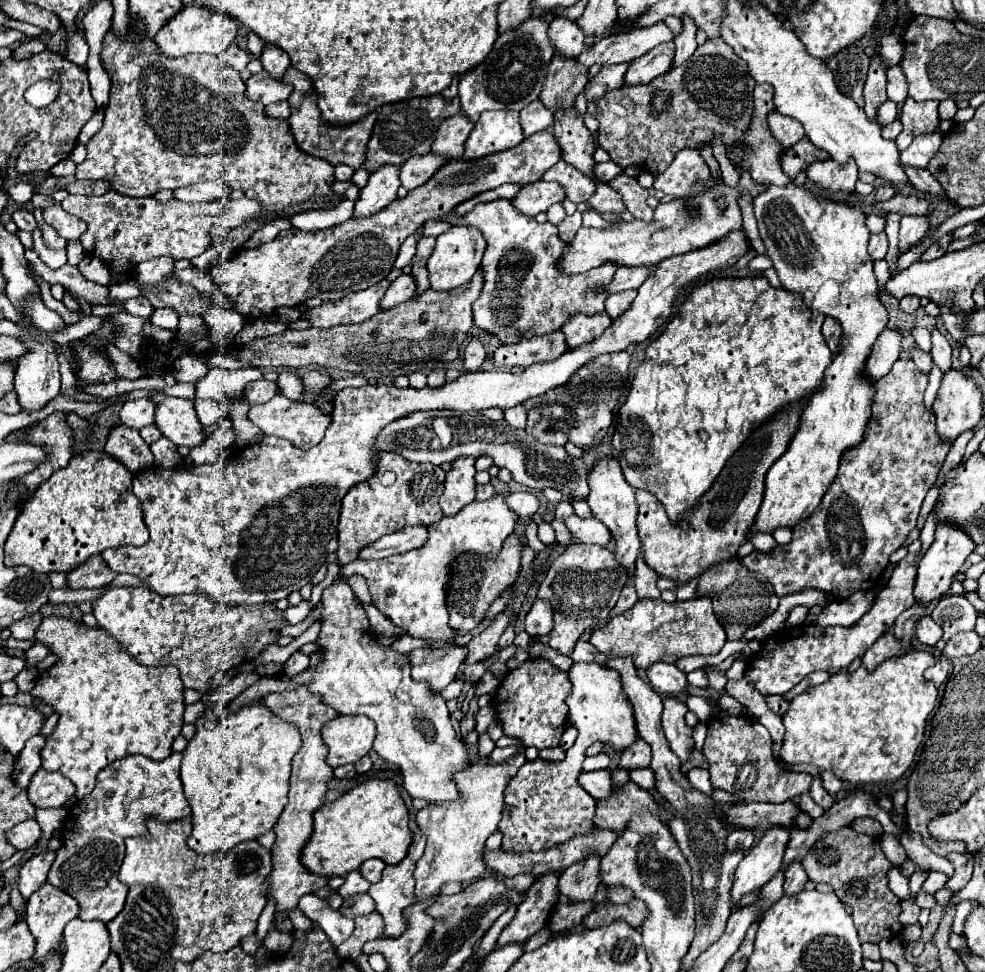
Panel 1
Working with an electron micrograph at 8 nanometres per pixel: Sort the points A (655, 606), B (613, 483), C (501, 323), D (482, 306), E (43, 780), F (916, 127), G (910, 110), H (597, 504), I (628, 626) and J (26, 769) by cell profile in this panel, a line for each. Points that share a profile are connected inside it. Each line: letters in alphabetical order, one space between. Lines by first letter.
A I
B H
C D
E
F G
J

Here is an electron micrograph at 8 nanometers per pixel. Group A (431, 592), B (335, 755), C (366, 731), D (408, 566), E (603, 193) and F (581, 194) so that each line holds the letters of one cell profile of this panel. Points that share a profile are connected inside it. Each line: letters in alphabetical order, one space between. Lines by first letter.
A D
B C
E
F

